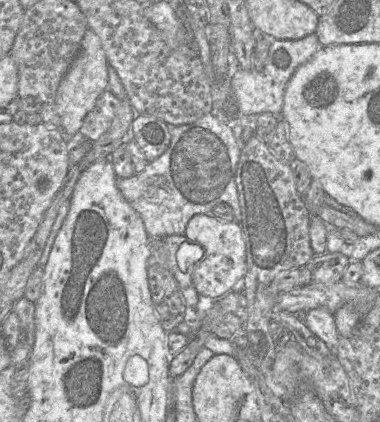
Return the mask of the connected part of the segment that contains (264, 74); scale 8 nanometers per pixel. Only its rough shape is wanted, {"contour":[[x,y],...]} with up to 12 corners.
{"contour":[[317,35],[275,39],[262,71],[238,69],[240,115],[281,116],[286,86],[321,47]]}

